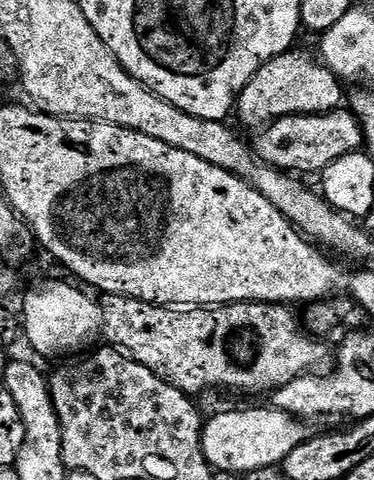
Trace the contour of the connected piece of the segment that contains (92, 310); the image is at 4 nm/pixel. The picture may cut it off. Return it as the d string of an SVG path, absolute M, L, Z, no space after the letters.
M48 281L25 295L22 337L24 341L28 340L29 347L38 356L72 359L77 355L87 354L97 344L95 341L101 340L104 320L100 301L97 298L87 297L83 293L85 290L80 289L75 289L64 281Z

